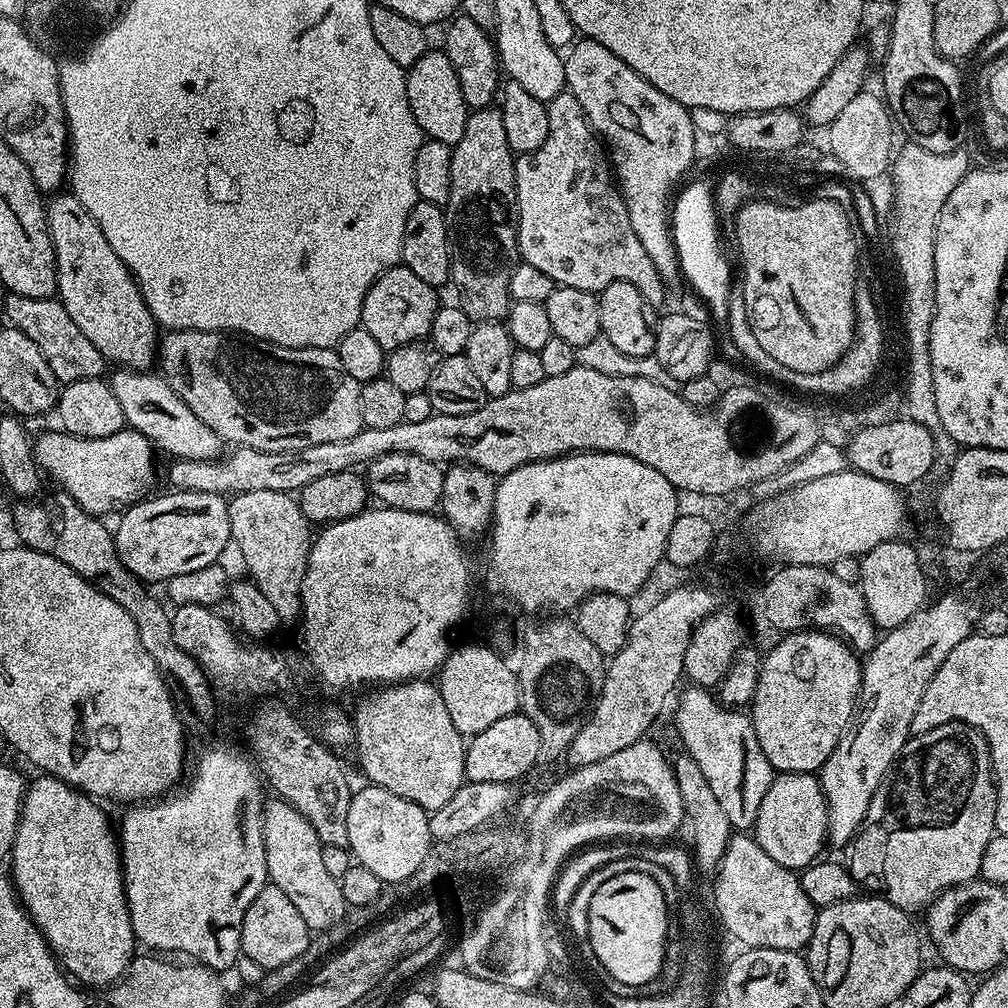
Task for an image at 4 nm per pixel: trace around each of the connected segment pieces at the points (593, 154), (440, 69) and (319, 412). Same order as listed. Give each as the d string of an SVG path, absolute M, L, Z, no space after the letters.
M565 90L558 93L553 100L547 101L547 106L548 117L550 118L550 134L546 138L546 142L542 142L542 146L538 150L525 152L515 157L516 240L520 244L519 259L525 264L536 267L537 270L542 270L542 274L546 274L546 278L550 278L553 285L574 286L574 290L586 290L599 294L603 288L610 286L610 282L630 282L630 286L637 288L638 294L642 294L642 298L646 298L646 302L651 308L659 309L660 303L664 300L666 285L658 274L658 270L654 270L654 262L650 262L650 257L646 254L646 249L642 247L642 242L638 242L638 234L634 234L634 226L630 226L630 214L620 196L613 169L610 167L609 157L606 155L605 145L598 139L597 133L589 124L586 114L582 110L582 105L578 103L578 98L574 98L572 92Z
M429 50L407 69L406 98L410 102L410 110L414 110L418 126L424 131L427 139L446 142L450 146L459 142L462 130L466 130L470 109L462 98L458 74L454 74L454 66L450 66L450 58L445 52Z
M177 328L169 331L165 336L168 337L165 340L163 337L158 344L159 371L171 388L176 391L178 398L182 398L182 402L186 402L186 406L190 406L190 410L194 410L194 414L198 414L198 418L202 418L202 422L206 422L206 426L210 426L210 430L214 430L214 434L218 434L221 441L228 443L229 440L232 446L253 448L263 452L285 452L286 450L302 450L306 446L318 446L322 442L338 442L341 438L354 438L354 434L358 431L358 398L361 384L354 378L350 378L346 370L342 370L342 362L333 349L287 348L271 344L269 340L255 340L252 336L243 334L203 332L189 328Z

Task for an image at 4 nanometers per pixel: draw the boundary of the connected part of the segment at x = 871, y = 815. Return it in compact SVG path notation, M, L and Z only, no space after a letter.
M957 720L936 726L934 730L926 730L926 734L912 736L904 745L903 753L896 761L891 772L885 776L884 781L878 786L874 798L870 798L870 810L866 810L866 818L862 822L859 832L856 833L851 844L846 849L846 867L848 875L853 881L860 880L860 884L872 894L879 894L889 900L894 906L901 908L909 914L923 913L940 893L947 888L957 888L959 884L968 884L977 879L982 866L982 854L986 854L986 846L992 836L997 835L994 814L996 813L996 782L992 774L992 759L986 738L976 728L963 724Z

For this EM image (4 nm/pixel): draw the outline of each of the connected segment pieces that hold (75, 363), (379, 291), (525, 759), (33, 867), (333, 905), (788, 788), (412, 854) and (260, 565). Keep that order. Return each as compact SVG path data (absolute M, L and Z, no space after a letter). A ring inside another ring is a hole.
M8 292L5 297L4 316L8 319L5 321L11 327L22 330L26 338L31 338L38 345L38 350L42 350L42 358L46 358L46 366L54 370L54 378L61 385L99 380L105 375L106 361L103 354L98 346L94 346L94 342L90 342L90 338L86 338L86 334L82 334L82 330L78 330L74 318L66 314L66 306L59 299L25 298L13 292Z
M403 266L391 268L369 283L368 293L362 302L360 324L378 341L378 346L385 350L413 344L415 340L424 340L432 331L438 307L436 296L437 289L422 282L414 270Z
M517 710L513 716L492 723L482 734L471 737L464 749L464 779L467 783L502 782L512 784L538 765L539 732L530 718Z
M40 774L37 777L25 791L24 804L20 807L20 825L10 853L10 879L24 911L32 917L61 969L81 985L89 984L92 988L104 990L124 979L128 963L138 948L128 909L128 895L124 892L118 836L114 824L99 808L101 805L88 793L73 788L57 776Z
M274 798L265 807L263 822L269 881L297 907L311 931L324 930L338 923L348 912L339 881L332 878L323 863L324 845L314 826L299 811L281 798Z
M782 772L773 775L770 790L758 806L756 824L751 835L778 862L778 866L803 870L817 863L820 851L828 840L828 803L820 785L819 775L810 772Z
M377 784L363 787L353 791L350 811L346 814L346 831L350 833L347 849L355 863L378 874L384 884L397 884L402 878L410 878L432 849L429 813L406 798L398 798L398 794L390 794L390 790L382 790Z
M250 490L237 492L228 500L231 543L244 559L247 575L274 605L282 622L299 621L300 591L306 578L306 566L312 553L313 525L302 514L300 501L291 492Z

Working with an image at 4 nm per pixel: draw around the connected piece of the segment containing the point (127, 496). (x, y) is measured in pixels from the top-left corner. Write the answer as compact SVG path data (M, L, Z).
M63 430L55 431L35 437L36 462L59 491L70 494L70 498L90 515L107 517L107 512L137 504L153 491L152 483L156 480L156 464L152 461L154 445L142 434L125 430L110 434L110 438L82 438Z

